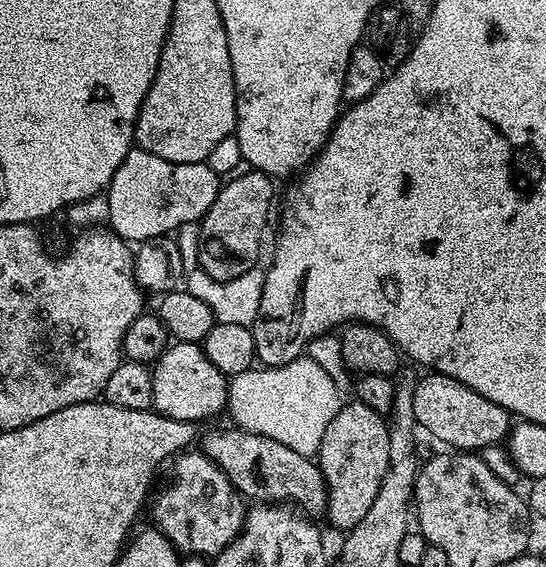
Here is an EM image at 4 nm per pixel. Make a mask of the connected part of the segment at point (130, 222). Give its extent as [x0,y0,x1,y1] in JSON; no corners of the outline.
[109,162,221,242]

